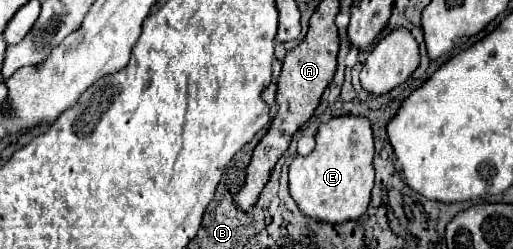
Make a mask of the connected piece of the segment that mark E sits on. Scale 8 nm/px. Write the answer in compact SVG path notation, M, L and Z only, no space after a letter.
M338 116L320 124L316 134L316 148L308 156L296 156L290 164L290 196L298 208L322 222L338 224L360 218L368 204L374 186L374 140L366 116Z

